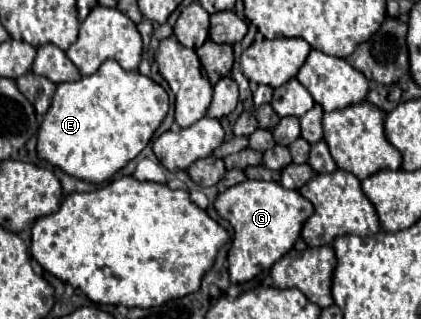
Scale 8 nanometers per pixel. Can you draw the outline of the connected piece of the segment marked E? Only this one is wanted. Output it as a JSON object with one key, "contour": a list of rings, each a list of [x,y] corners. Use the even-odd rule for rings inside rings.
{"contour":[[[106,59],[94,75],[82,77],[74,83],[58,85],[52,105],[38,129],[38,157],[58,165],[64,173],[76,179],[84,179],[88,183],[104,183],[148,145],[150,137],[164,121],[168,107],[168,93],[156,81],[138,71],[124,71],[118,61]]]}

